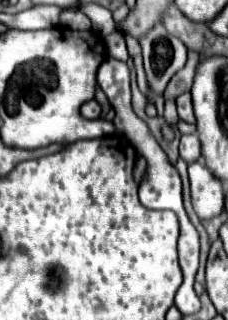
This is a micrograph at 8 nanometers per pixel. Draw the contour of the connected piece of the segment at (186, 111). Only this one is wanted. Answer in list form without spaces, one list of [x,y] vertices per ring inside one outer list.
[[[183,93],[177,97],[177,111],[179,111],[179,117],[187,123],[195,123],[195,115],[193,115],[193,105],[191,105],[191,95],[189,93]]]

